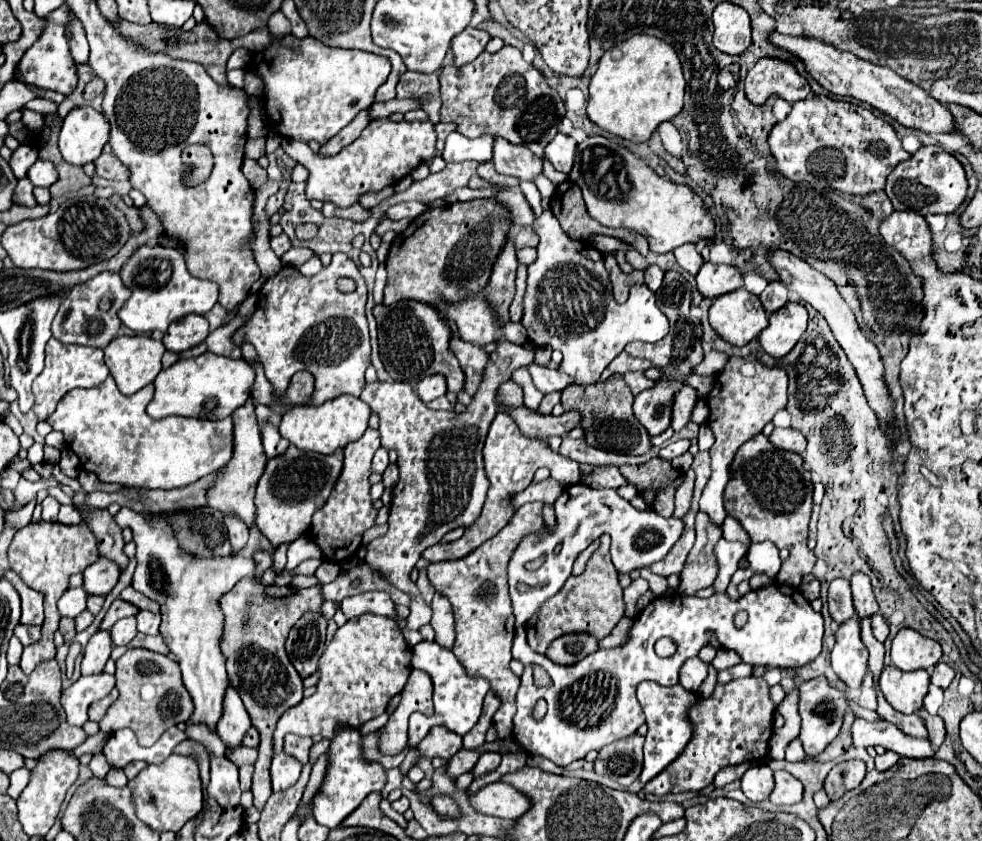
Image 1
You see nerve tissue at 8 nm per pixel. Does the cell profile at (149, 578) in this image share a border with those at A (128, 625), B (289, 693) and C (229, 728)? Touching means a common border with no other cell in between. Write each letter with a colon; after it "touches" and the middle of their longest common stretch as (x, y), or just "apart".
A: apart
B: touches (222, 626)
C: touches (223, 708)

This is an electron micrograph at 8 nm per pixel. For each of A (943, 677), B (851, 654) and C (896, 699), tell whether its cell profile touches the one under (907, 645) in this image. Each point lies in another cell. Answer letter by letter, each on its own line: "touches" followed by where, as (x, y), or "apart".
A: touches (933, 664)
B: apart
C: touches (908, 670)

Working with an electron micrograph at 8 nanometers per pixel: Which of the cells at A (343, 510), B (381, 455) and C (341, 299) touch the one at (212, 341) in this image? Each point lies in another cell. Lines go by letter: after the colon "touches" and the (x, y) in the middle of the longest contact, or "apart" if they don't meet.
A: apart
B: apart
C: touches (234, 333)

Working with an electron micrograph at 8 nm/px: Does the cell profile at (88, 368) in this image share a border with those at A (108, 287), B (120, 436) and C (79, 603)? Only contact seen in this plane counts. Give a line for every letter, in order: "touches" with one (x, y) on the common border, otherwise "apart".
A: touches (76, 343)
B: touches (74, 389)
C: apart

